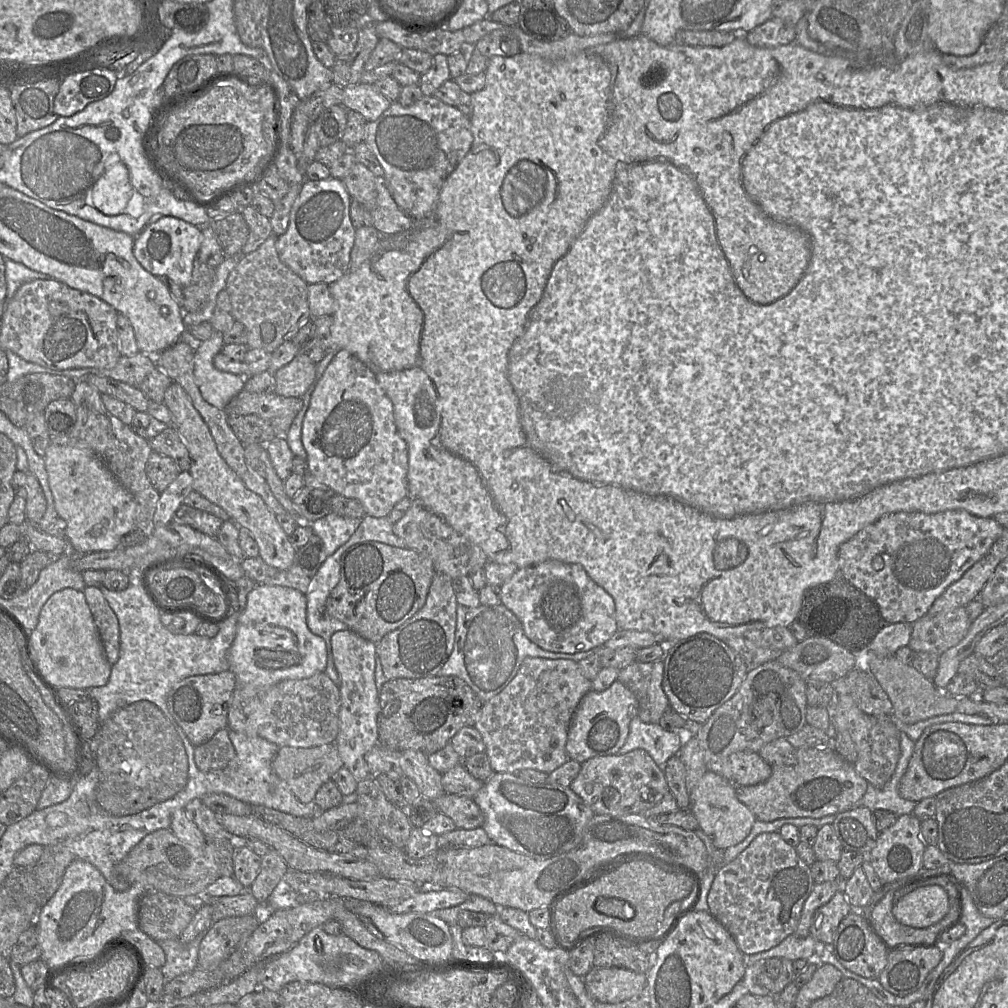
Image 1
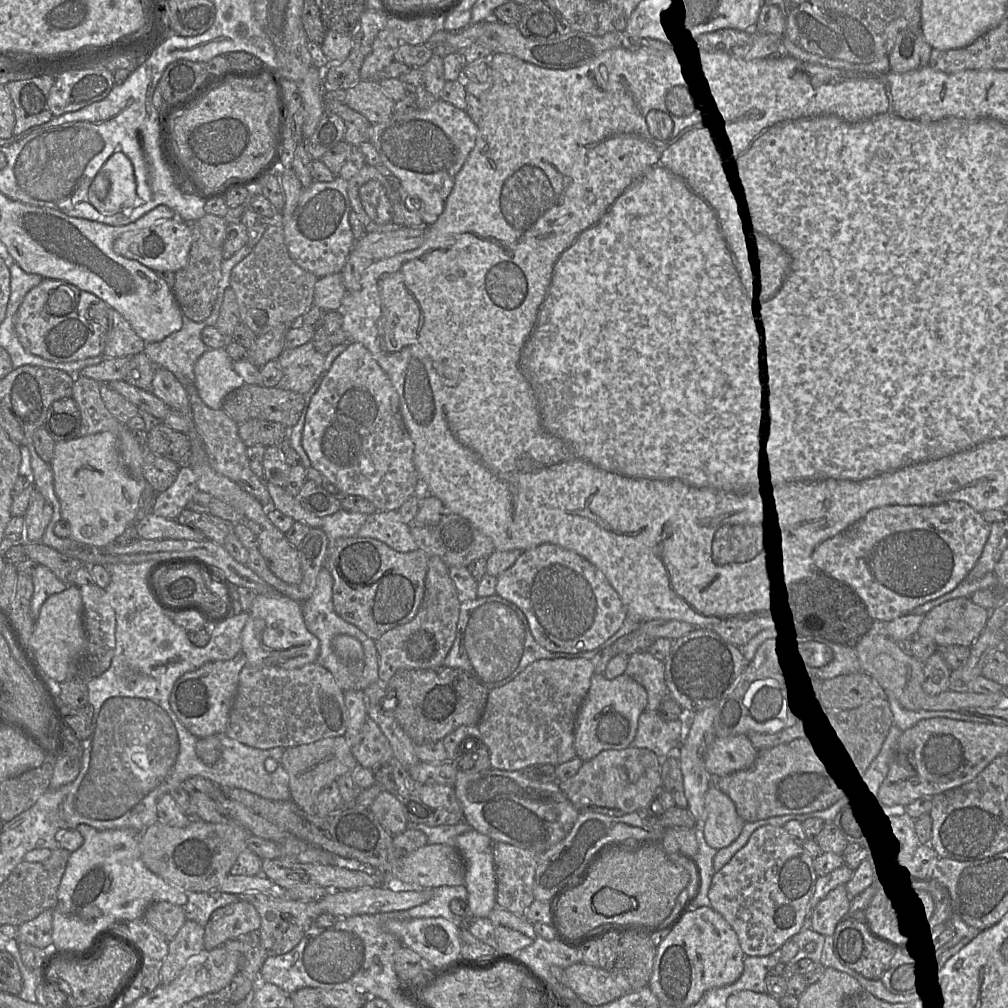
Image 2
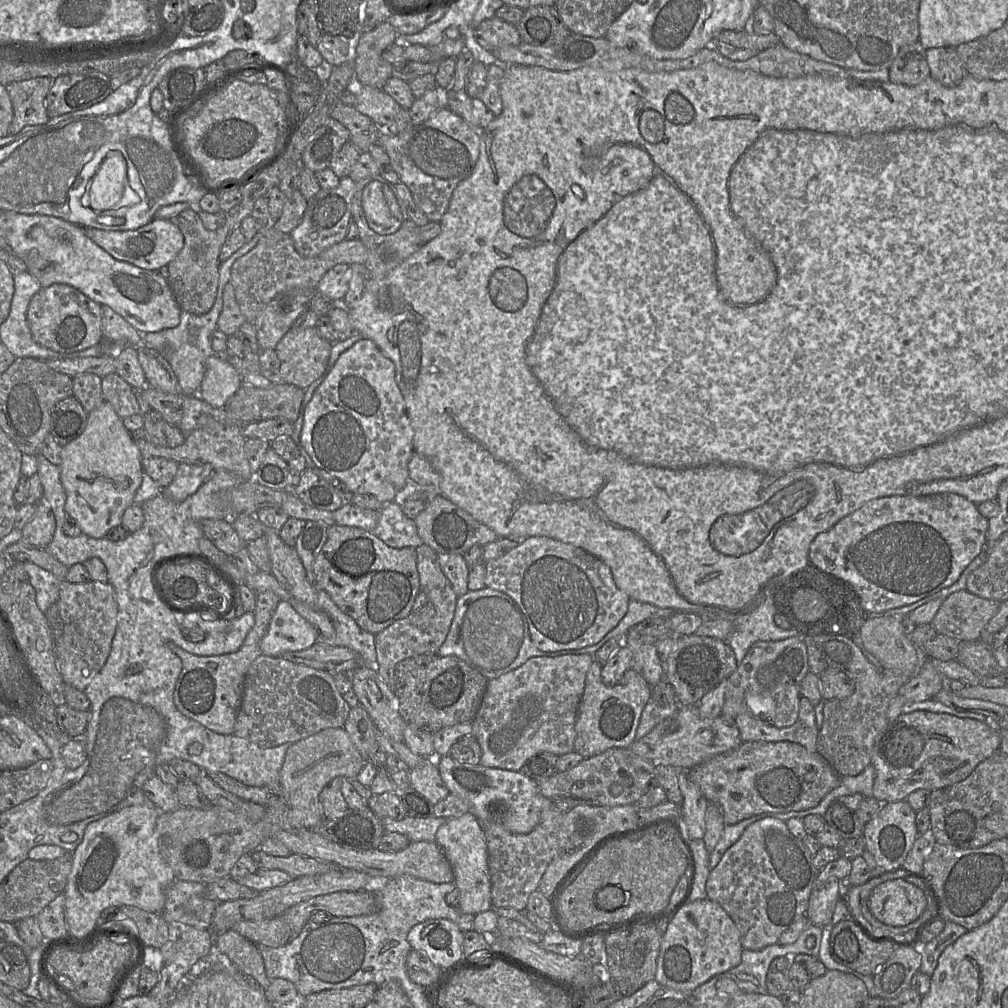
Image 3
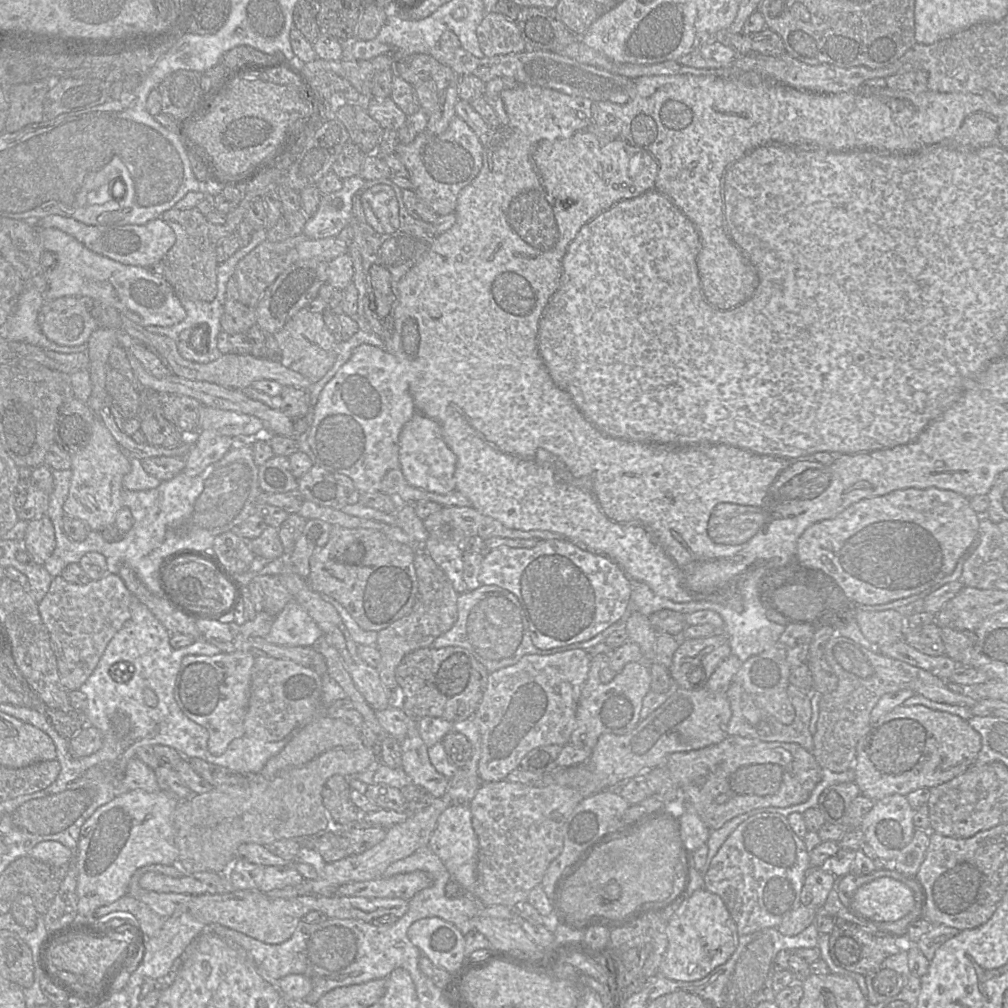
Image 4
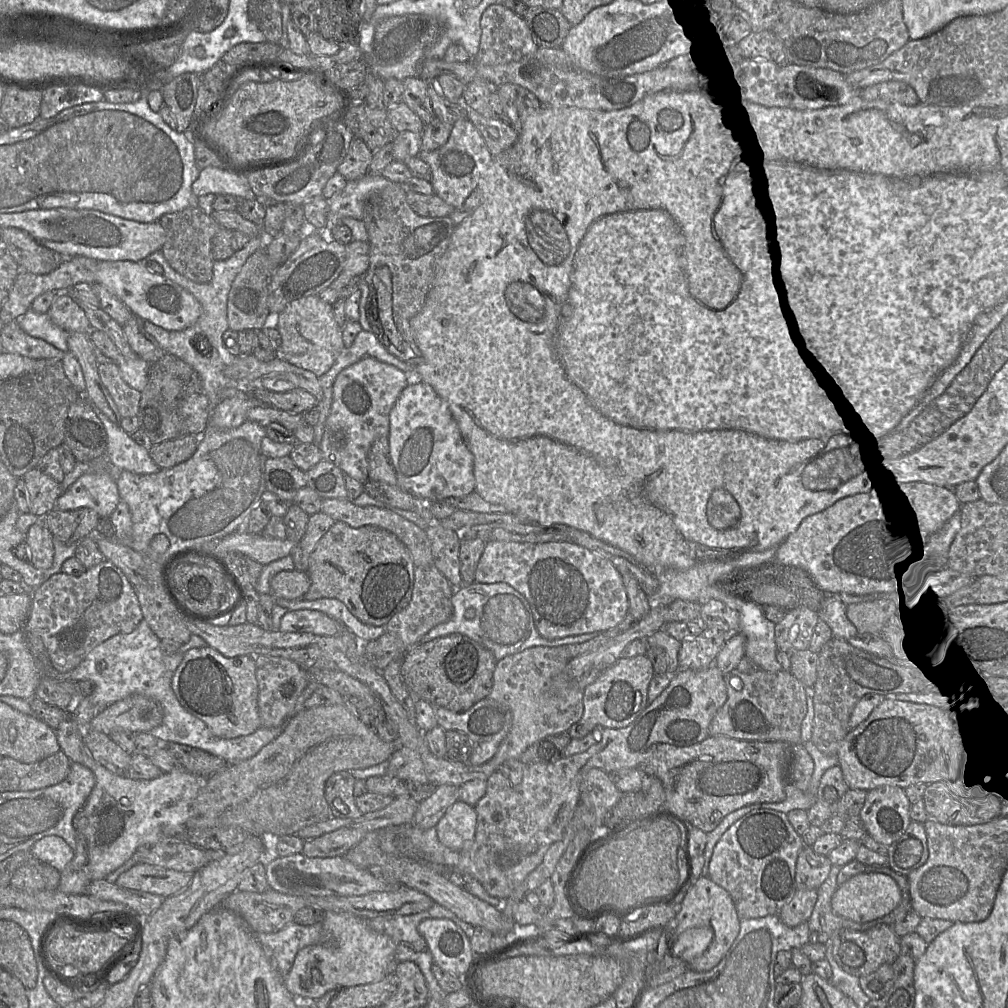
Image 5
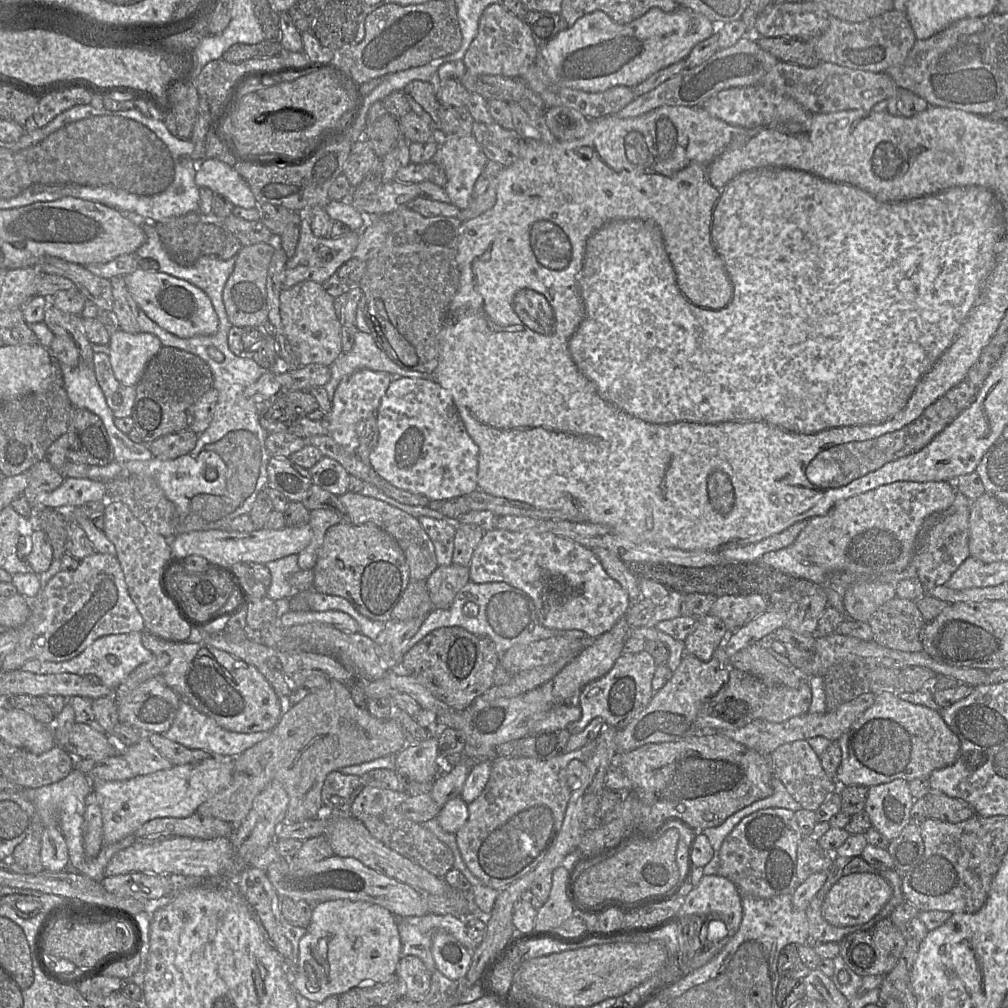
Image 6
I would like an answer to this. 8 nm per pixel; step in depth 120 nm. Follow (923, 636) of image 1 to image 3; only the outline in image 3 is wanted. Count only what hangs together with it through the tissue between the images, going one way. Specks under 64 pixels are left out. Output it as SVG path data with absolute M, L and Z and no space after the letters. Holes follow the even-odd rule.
M967 589L952 593L930 623L938 634L958 641L978 640L1001 603L981 598Z

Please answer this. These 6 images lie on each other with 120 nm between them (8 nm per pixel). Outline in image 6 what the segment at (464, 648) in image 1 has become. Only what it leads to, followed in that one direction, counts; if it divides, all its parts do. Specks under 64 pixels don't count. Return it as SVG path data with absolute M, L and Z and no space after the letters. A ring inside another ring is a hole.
M469 581L457 593L449 609L435 609L427 616L418 632L404 647L404 653L433 630L453 626L464 628L475 635L489 637L494 642L500 656L515 645L528 644L555 635L567 638L588 638L585 632L580 630L557 630L543 626L539 621L533 600L524 591L508 583L476 584Z

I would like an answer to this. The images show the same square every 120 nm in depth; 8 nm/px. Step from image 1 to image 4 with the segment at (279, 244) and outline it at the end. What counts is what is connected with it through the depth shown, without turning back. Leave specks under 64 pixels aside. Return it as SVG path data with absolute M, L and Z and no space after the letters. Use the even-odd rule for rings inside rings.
M360 175L353 176L344 179L339 191L323 194L316 213L306 222L303 234L313 239L336 237L350 225L353 197L366 181Z

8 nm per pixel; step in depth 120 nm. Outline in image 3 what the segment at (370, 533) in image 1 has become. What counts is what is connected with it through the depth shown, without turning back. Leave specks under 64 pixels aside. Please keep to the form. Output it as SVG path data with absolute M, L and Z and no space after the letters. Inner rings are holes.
M393 501L378 512L378 523L372 533L388 546L417 548L423 544L415 520L404 514L401 505Z

